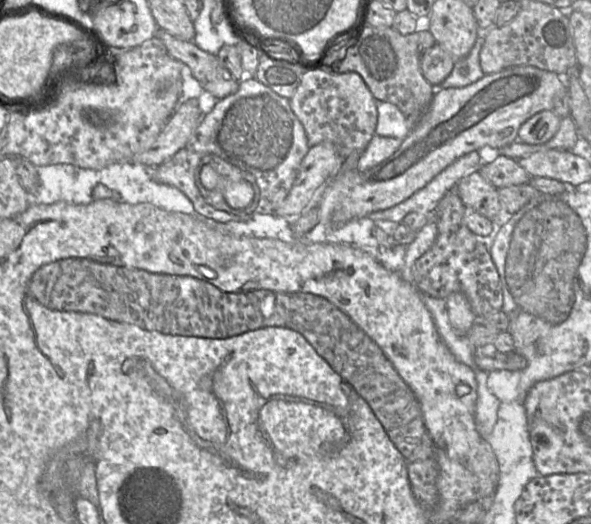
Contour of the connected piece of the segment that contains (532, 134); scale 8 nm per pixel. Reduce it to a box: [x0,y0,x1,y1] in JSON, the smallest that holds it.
[518,110,560,145]

